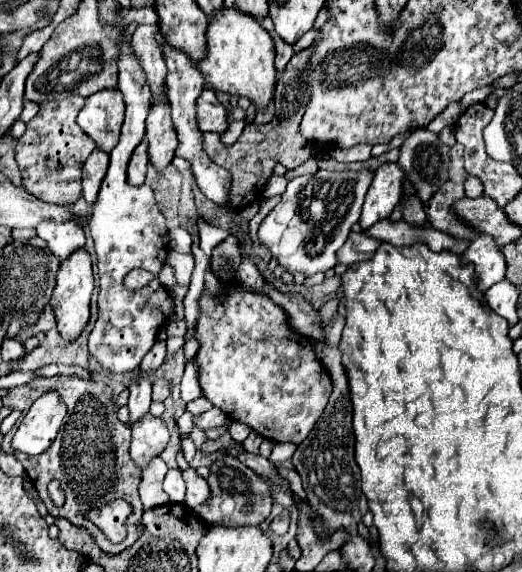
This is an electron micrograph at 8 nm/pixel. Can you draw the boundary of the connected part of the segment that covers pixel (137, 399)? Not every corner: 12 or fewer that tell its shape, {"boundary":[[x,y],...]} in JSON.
{"boundary":[[145,374],[129,384],[131,422],[149,412],[151,382]]}

